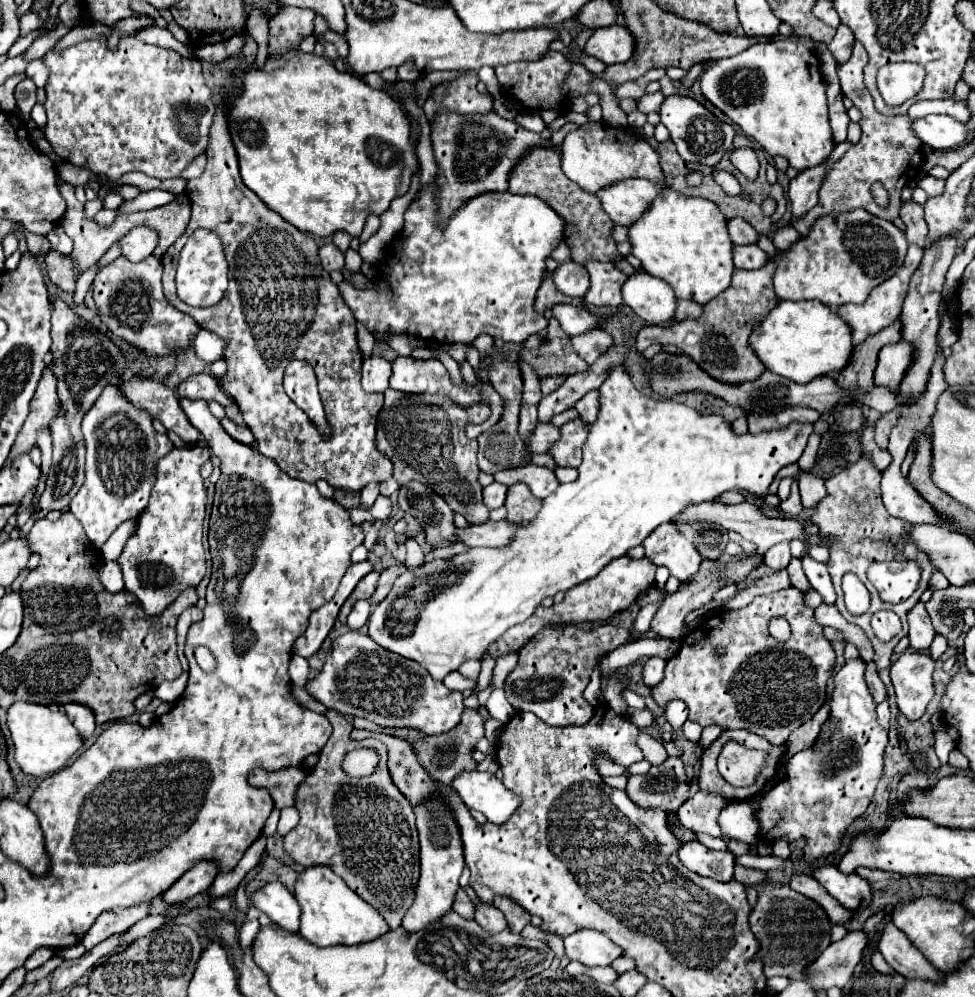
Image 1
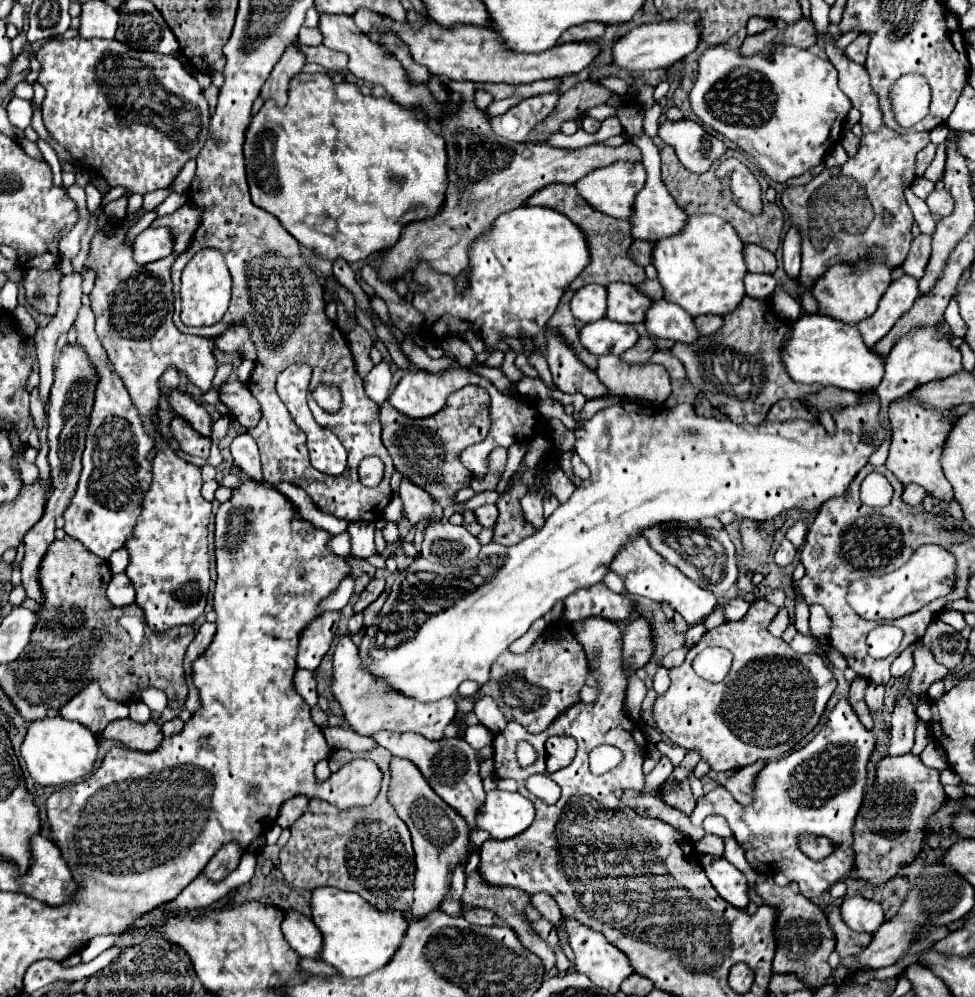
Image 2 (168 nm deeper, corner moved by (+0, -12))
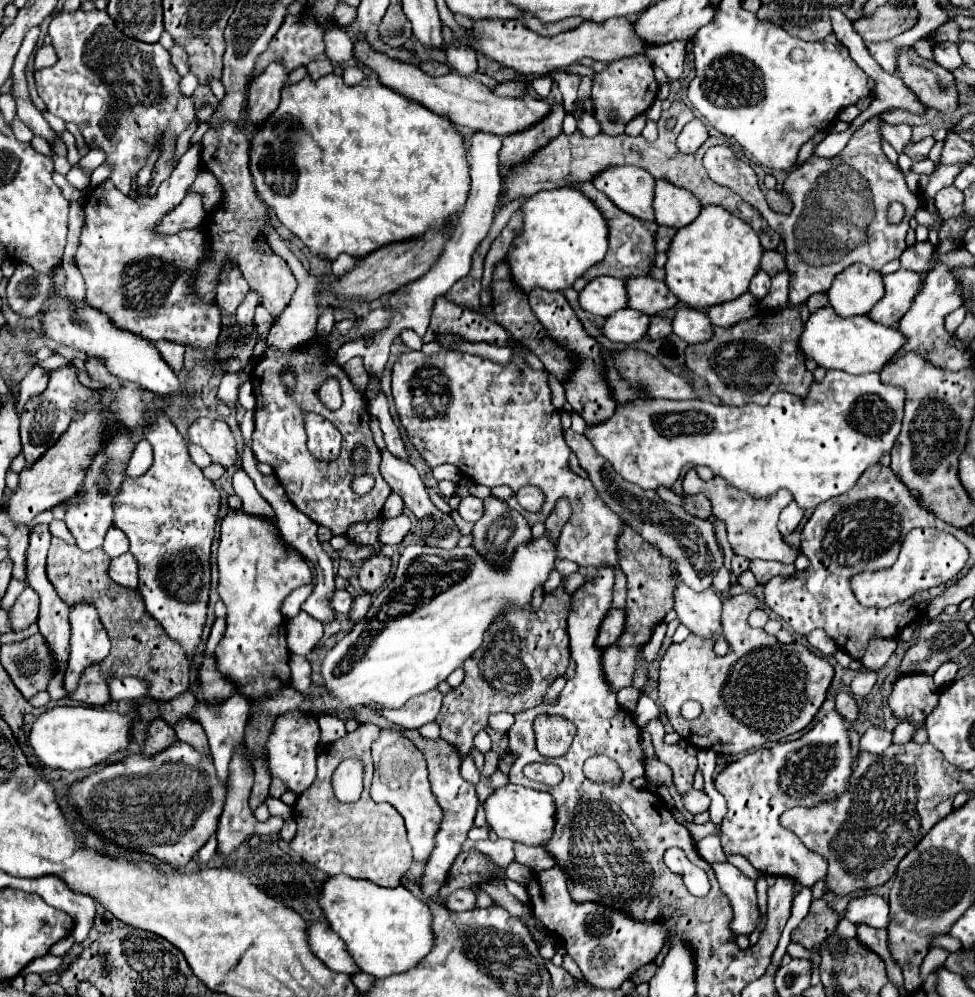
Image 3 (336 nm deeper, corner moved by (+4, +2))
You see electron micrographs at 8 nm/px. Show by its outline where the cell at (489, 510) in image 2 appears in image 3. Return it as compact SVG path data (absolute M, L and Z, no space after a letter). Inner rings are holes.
M474 496L462 498L462 502L460 502L460 506L458 506L458 514L460 514L460 518L466 520L466 522L476 522L476 520L480 520L482 510L484 510L482 500L480 500L480 498L474 498Z

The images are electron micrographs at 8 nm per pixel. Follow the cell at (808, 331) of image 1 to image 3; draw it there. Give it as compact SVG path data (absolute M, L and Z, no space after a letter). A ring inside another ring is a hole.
M830 306L814 312L806 322L804 334L800 336L800 350L806 358L812 358L818 366L824 366L828 370L836 368L848 374L880 372L904 344L906 336L902 336L900 330L874 322L868 316L840 318Z

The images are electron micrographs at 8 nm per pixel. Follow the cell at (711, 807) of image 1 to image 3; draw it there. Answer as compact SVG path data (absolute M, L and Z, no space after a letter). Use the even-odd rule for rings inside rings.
M832 710L826 714L808 734L800 740L792 742L778 742L770 748L758 748L740 756L732 764L728 764L714 780L714 788L726 798L728 814L722 822L722 846L726 854L740 854L744 856L756 870L770 876L790 876L798 880L802 886L812 888L816 882L826 878L828 862L822 856L808 848L800 848L800 838L786 830L780 824L780 816L796 806L812 808L820 800L832 800L832 796L840 796L844 788L848 788L848 776L852 774L852 754L850 754L850 740L848 740L848 726L840 720L840 714Z

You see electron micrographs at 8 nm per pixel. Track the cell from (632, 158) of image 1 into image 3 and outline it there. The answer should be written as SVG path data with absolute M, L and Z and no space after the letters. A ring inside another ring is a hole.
M636 166L608 168L608 172L596 176L594 186L604 192L620 210L634 218L654 222L654 176Z

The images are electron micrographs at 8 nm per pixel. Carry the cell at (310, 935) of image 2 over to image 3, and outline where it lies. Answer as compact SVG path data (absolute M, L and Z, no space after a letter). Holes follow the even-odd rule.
M314 922L308 926L308 942L312 952L334 972L344 972L344 974L358 974L362 972L354 958L350 956L344 940L328 926L322 922Z

